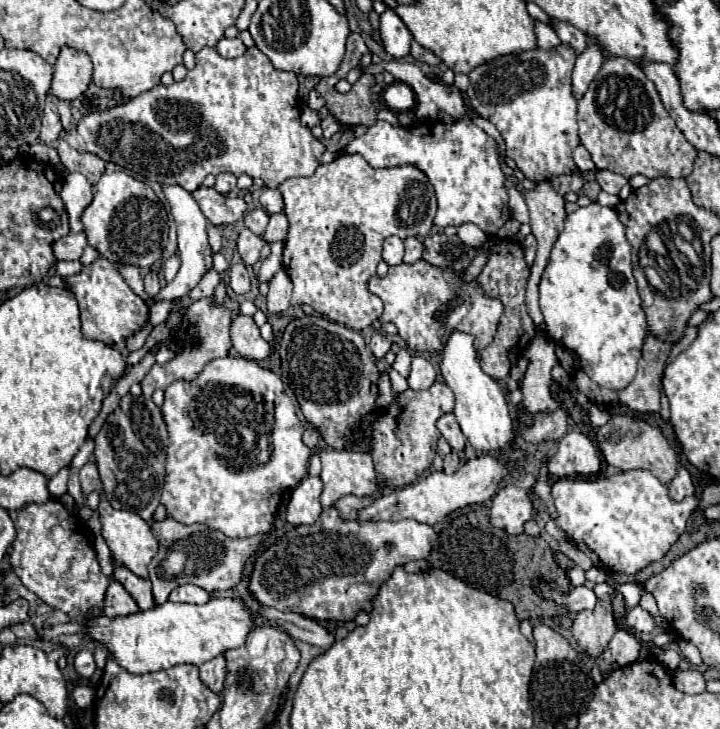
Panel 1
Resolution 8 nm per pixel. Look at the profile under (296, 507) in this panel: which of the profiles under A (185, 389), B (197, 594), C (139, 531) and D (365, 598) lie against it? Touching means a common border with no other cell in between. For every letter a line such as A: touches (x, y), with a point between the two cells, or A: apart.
A: touches (299, 481)
B: apart
C: apart
D: touches (313, 522)

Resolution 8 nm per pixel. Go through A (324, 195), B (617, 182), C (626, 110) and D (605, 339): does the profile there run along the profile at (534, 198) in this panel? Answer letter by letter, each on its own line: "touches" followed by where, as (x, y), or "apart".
A: apart
B: apart
C: apart
D: touches (543, 272)

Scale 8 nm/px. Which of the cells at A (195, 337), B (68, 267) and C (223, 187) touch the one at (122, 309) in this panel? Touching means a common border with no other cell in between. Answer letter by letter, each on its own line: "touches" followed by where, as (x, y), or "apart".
A: apart
B: touches (75, 274)
C: apart

